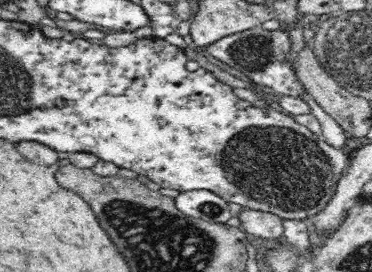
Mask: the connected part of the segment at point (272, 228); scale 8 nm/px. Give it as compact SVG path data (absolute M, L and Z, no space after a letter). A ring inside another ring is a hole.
M241 208L237 213L240 228L248 236L262 237L262 239L277 239L283 235L281 217L268 212Z

